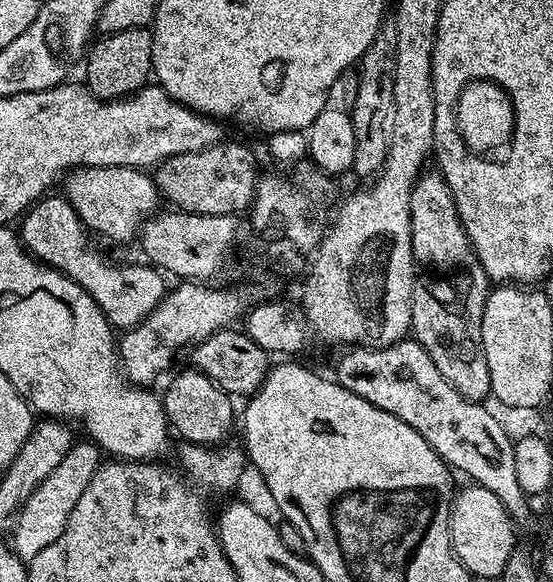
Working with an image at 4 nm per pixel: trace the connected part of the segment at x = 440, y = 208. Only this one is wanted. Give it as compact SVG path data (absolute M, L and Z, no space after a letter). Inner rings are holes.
M423 171L414 184L410 199L410 221L412 222L412 250L414 251L414 289L412 290L412 318L410 332L424 350L440 374L464 398L485 401L490 396L492 377L488 375L488 358L484 358L482 345L482 315L486 298L492 291L492 281L484 266L480 266L478 255L466 236L462 220L458 216L452 192L441 171Z

